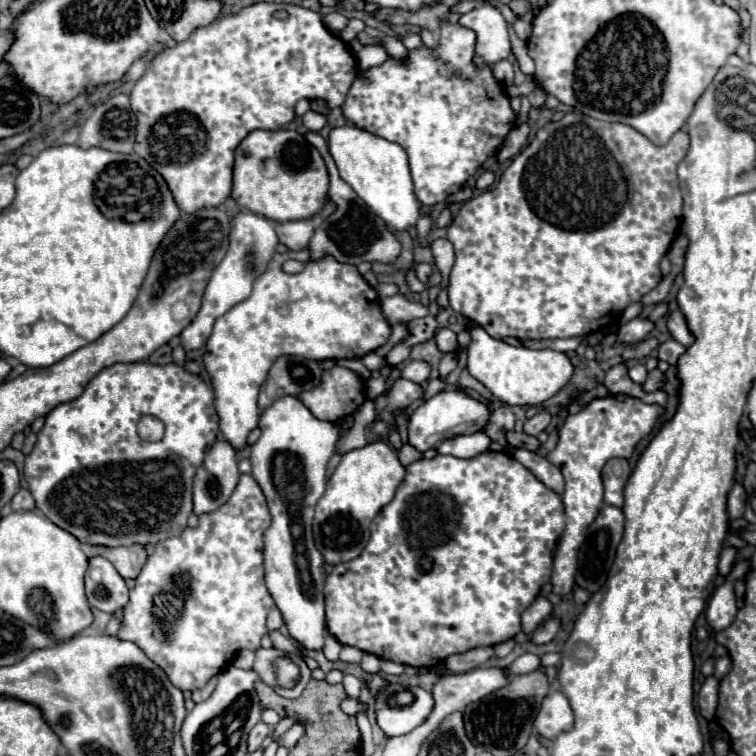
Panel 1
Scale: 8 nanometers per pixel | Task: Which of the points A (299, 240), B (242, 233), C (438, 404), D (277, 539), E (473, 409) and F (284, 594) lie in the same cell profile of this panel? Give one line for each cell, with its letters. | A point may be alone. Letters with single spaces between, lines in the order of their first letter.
A
B
C E
D F

